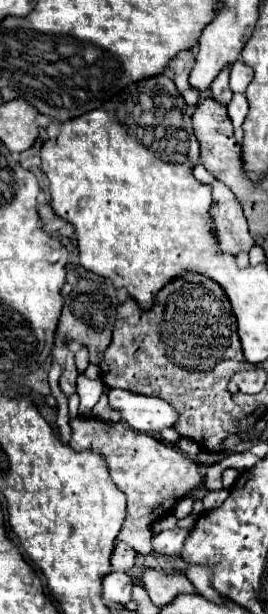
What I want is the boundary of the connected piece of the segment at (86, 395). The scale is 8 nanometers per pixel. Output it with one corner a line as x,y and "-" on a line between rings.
85,373
77,375
77,393
81,397
79,413
81,415
91,415
93,405
99,401
103,393
103,381
101,379
89,379

